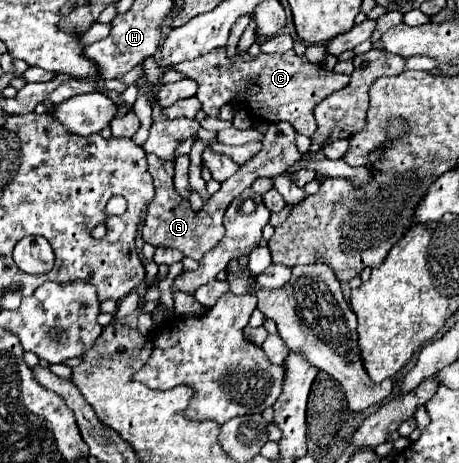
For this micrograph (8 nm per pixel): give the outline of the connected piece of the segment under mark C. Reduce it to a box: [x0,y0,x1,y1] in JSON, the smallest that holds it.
[175,48,349,138]

